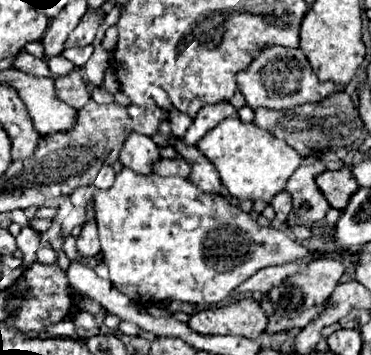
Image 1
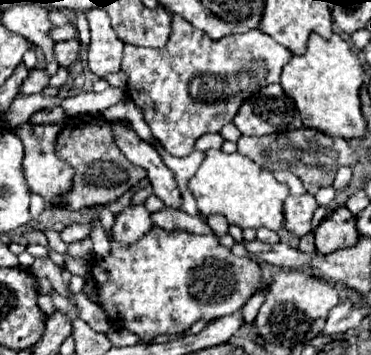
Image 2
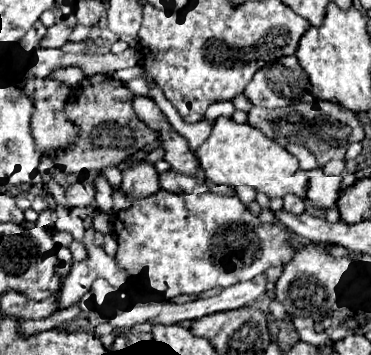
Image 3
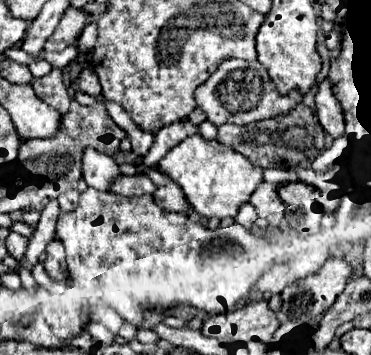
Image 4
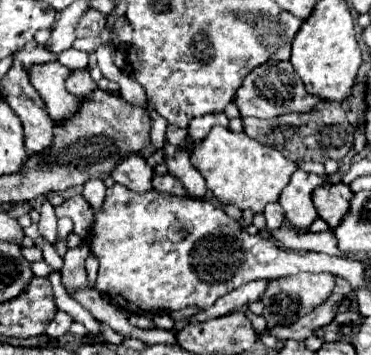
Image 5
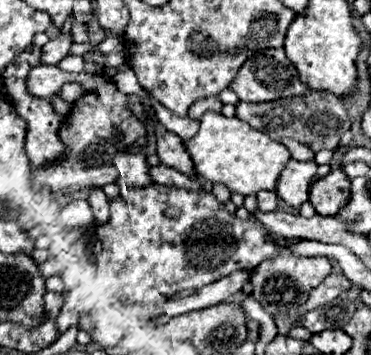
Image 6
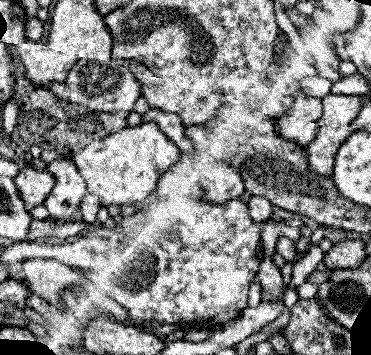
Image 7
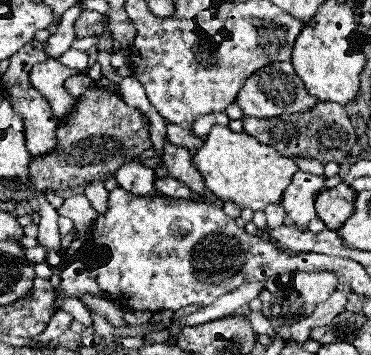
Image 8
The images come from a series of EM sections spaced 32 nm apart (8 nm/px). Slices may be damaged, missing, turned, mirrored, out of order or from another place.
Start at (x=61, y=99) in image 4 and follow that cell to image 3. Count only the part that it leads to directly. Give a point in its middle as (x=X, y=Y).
(x=73, y=76)

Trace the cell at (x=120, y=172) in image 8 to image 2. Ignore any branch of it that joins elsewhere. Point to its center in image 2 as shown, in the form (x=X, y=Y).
(x=129, y=226)

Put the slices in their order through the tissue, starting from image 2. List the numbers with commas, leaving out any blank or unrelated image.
2, 3, 6, 8, 5, 7, 1, 4

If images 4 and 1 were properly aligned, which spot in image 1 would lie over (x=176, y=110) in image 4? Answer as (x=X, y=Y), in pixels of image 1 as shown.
(x=215, y=92)

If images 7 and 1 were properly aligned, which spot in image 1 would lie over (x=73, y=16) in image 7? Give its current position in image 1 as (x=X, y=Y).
(x=341, y=10)

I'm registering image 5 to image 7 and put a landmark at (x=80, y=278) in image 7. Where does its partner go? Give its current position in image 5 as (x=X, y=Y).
(x=278, y=286)

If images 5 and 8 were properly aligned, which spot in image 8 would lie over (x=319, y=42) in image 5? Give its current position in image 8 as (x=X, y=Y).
(x=319, y=42)

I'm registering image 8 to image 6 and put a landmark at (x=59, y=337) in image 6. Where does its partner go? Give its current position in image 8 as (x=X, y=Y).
(x=51, y=323)

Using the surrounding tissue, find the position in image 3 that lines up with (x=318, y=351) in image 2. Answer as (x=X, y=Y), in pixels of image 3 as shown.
(x=336, y=322)

